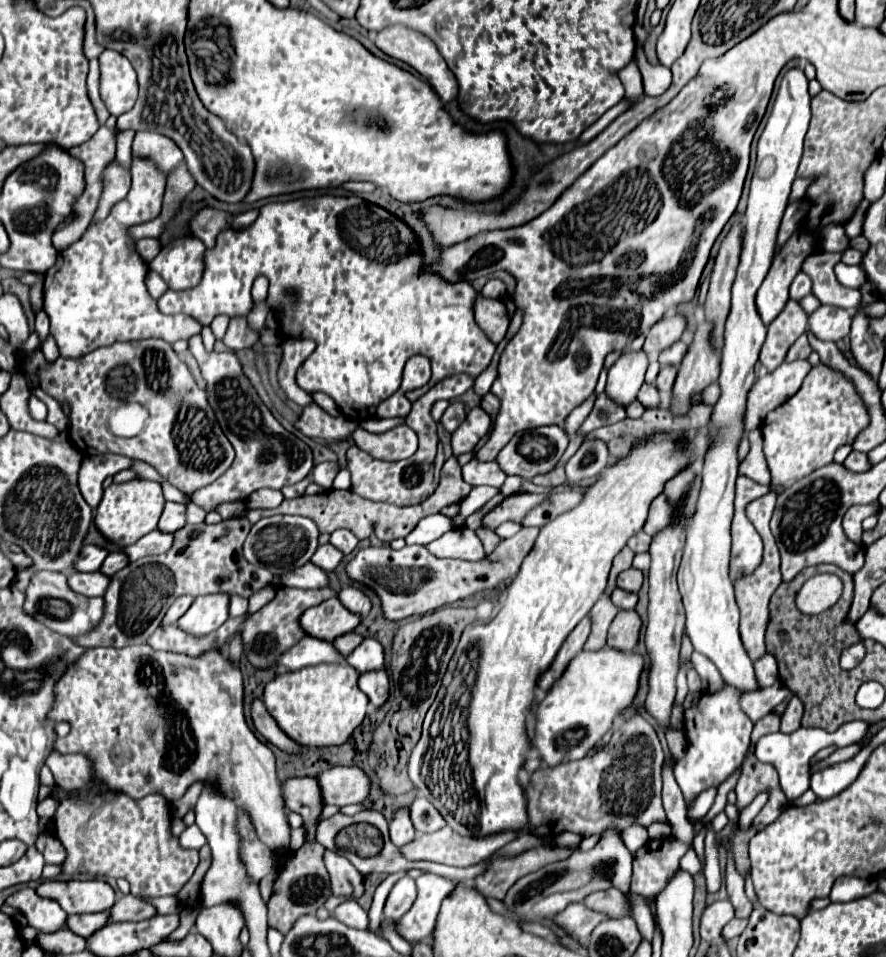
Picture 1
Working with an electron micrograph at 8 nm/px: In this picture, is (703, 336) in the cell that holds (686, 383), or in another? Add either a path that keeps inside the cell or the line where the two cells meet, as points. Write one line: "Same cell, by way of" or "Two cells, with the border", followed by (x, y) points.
Same cell, by way of (696, 367)

